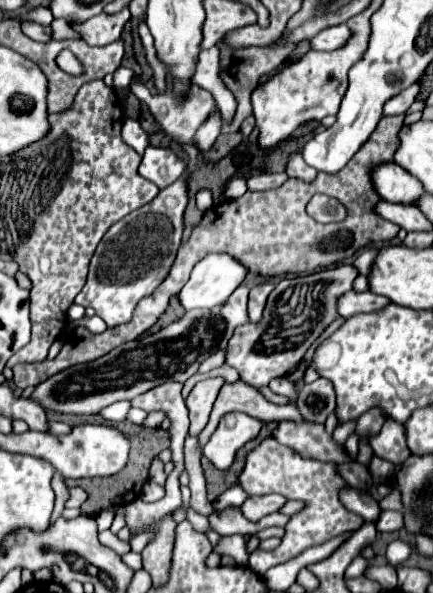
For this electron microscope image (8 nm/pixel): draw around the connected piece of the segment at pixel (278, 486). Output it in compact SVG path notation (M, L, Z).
M274 437L264 439L256 449L252 449L246 457L246 467L238 481L248 495L268 495L268 493L280 493L286 499L300 499L306 503L306 509L296 513L290 523L286 525L286 535L278 549L274 551L255 550L250 555L248 569L254 569L260 577L276 565L286 563L288 559L300 555L304 549L322 545L324 541L342 535L346 531L356 531L362 527L364 519L350 513L338 499L340 489L348 487L344 479L338 475L334 463L322 463L312 459L302 459L296 451L290 447L280 445Z

